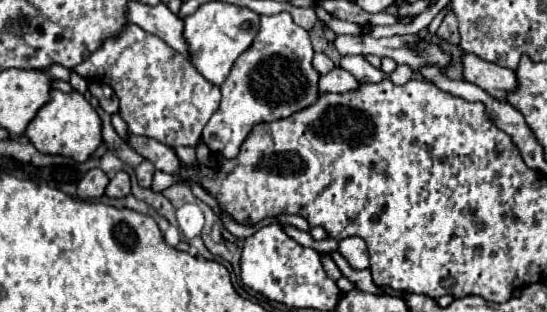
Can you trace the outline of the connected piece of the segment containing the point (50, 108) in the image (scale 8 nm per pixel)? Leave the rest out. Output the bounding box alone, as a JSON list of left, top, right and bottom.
[25,90,103,162]

